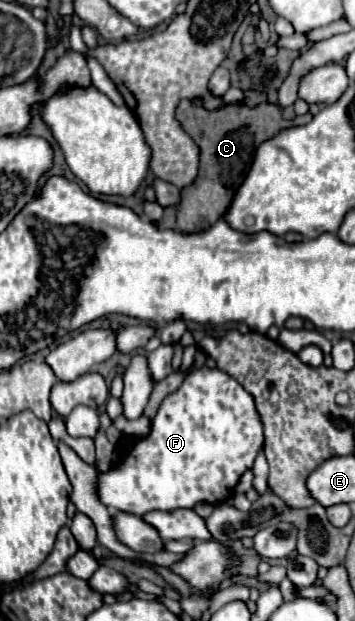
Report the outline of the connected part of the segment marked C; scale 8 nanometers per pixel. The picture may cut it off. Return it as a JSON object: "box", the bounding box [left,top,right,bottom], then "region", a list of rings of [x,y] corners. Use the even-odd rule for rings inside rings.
{"box":[176,99,312,233],"region":[[[188,99],[180,101],[180,105],[176,109],[176,117],[178,117],[182,129],[200,147],[198,177],[194,179],[194,183],[190,183],[186,189],[180,191],[180,205],[178,205],[176,219],[178,219],[178,229],[184,233],[192,233],[198,229],[202,231],[224,215],[224,211],[230,207],[234,191],[240,187],[240,183],[244,181],[244,177],[254,161],[256,147],[262,141],[274,137],[284,127],[304,125],[312,119],[310,113],[294,117],[294,119],[284,119],[280,107],[272,105],[272,103],[262,103],[254,109],[248,109],[240,103],[236,103],[236,105],[208,111],[208,109],[194,107]]]}

